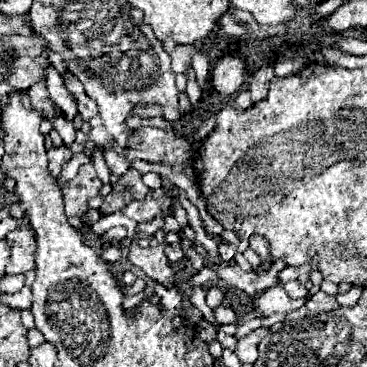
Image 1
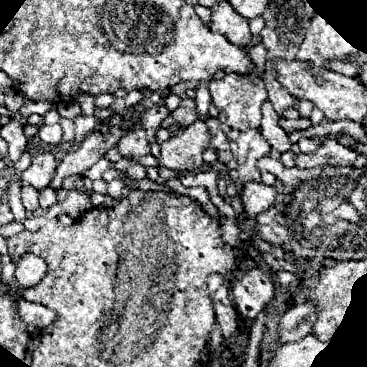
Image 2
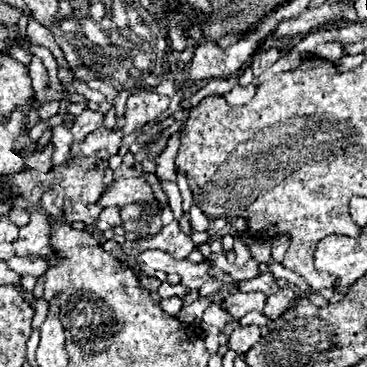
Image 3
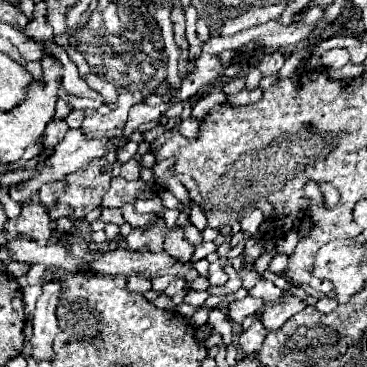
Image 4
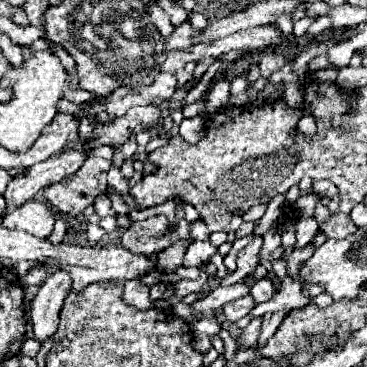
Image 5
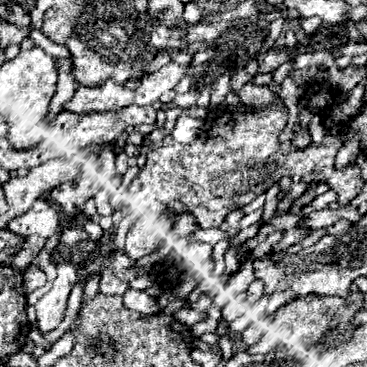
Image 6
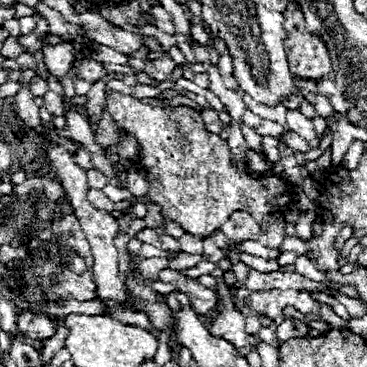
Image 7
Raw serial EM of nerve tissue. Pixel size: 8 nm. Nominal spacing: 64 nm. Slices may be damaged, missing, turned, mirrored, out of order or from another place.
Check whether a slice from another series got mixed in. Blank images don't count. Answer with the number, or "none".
none

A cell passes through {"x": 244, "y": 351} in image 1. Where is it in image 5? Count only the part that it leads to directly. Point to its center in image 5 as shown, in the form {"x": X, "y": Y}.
{"x": 250, "y": 335}

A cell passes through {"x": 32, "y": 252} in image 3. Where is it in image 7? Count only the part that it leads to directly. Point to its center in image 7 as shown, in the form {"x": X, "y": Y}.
{"x": 229, "y": 324}

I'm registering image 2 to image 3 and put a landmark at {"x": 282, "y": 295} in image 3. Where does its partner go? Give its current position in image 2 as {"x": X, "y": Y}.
{"x": 27, "y": 201}

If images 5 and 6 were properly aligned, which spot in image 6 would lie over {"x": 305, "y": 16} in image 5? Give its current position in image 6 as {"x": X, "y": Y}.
{"x": 302, "y": 13}

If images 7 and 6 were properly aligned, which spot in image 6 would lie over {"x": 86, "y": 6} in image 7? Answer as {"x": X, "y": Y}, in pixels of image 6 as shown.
{"x": 366, "y": 102}

